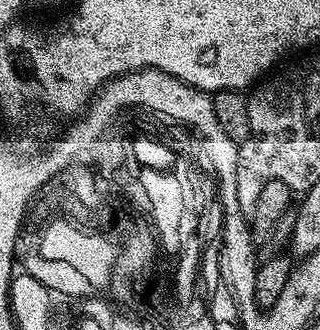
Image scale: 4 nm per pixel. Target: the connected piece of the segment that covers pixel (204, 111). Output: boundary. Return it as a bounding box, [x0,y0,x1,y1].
[84,68,238,202]

